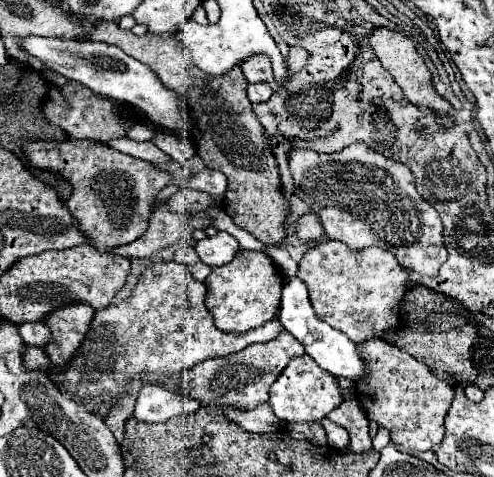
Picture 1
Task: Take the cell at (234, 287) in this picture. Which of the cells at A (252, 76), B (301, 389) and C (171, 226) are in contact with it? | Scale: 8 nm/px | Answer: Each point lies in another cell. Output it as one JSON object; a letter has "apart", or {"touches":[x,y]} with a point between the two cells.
{"A":"apart","B":"apart","C":"apart"}

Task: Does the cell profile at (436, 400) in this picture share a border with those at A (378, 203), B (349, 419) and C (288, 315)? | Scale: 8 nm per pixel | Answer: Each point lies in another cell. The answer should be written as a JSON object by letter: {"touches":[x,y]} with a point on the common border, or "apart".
{"A":"apart","B":{"touches":[362,406]},"C":{"touches":[366,364]}}

